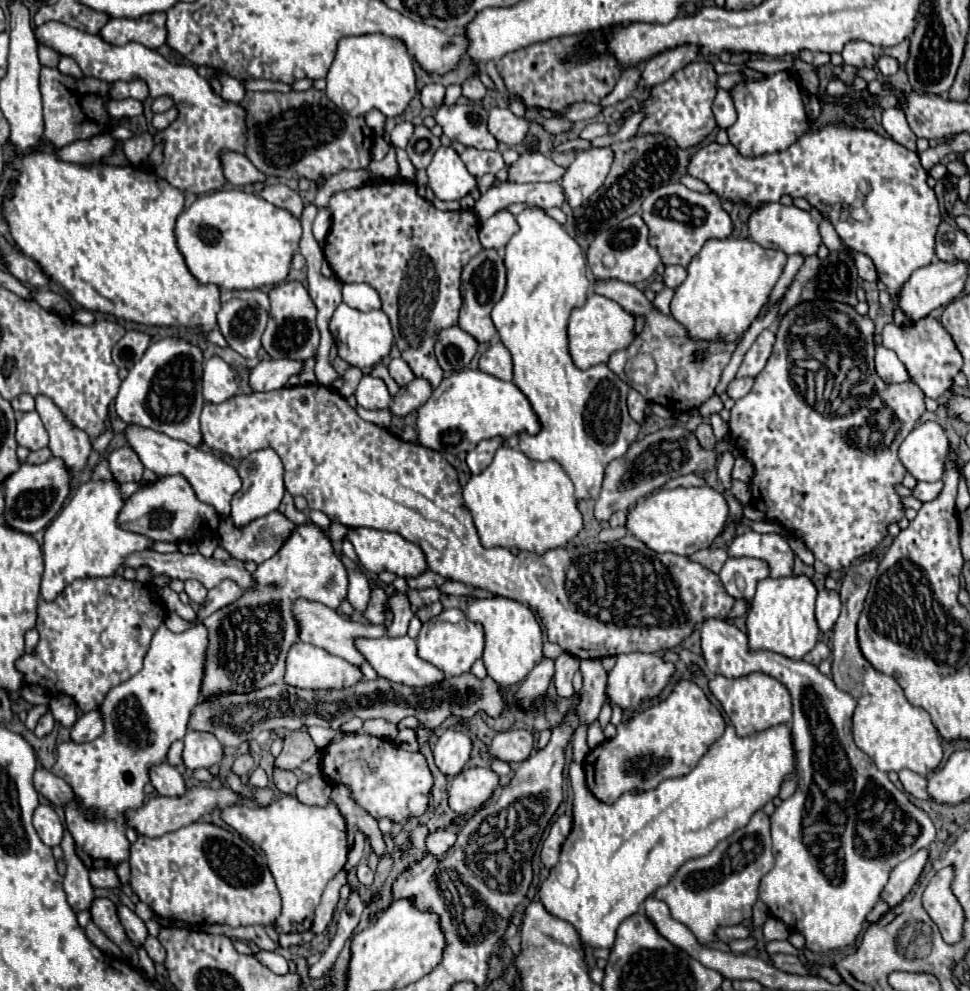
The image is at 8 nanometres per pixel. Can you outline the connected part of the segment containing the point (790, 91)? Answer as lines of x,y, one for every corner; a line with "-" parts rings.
744,70
746,82
732,90
738,120
728,128
730,144
742,156
762,156
786,150
808,130
808,116
802,106
802,94
798,82
788,72
776,72
764,76
756,70

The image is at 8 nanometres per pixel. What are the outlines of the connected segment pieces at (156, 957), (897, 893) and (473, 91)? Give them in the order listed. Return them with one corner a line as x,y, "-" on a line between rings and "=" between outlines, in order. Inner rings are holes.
148,936
146,938
146,942
144,942
144,948
146,948
146,952
148,952
148,956
154,960
154,962
164,962
164,958
166,958
166,950
162,948
162,944
158,942
158,938
154,938
154,936
=
922,848
916,854
912,854
908,860
900,862
890,872
890,880
888,880
888,884
886,884
884,892
882,892
882,900
888,902
892,908
896,904
900,904
904,900
904,896
912,890
916,880
920,878
926,860
928,860
928,848
-
906,864
910,864
910,868
=
470,78
470,80
466,80
466,82
462,84
462,94
464,94
468,100
478,102
478,100
484,98
484,94
486,94
486,86
484,86
478,78

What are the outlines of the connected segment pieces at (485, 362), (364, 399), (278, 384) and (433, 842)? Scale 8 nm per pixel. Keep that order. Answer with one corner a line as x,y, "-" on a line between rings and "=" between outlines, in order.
502,342
492,344
478,360
478,368
500,380
512,380
512,356
=
364,374
356,392
354,392
356,400
360,406
368,408
368,410
380,410
380,408
388,408
390,406
390,394
388,388
384,384
384,380
=
262,360
250,374
250,386
256,392
284,388
288,378
298,376
302,368
302,360
=
438,828
426,836
426,848
430,854
442,856
456,842
456,832
450,828

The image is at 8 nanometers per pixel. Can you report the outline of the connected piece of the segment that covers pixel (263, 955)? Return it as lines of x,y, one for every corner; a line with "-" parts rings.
258,950
256,954
252,954
258,962
262,962
264,966
268,966
272,972
276,974
286,974
288,972
288,962
284,956
280,954
274,954
274,952
268,952
268,950

